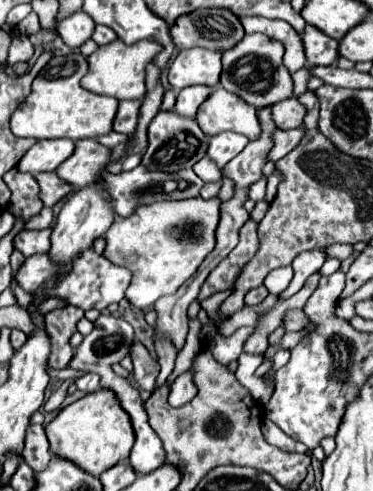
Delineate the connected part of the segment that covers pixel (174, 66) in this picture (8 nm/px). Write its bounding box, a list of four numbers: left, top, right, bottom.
[169,49,221,91]

